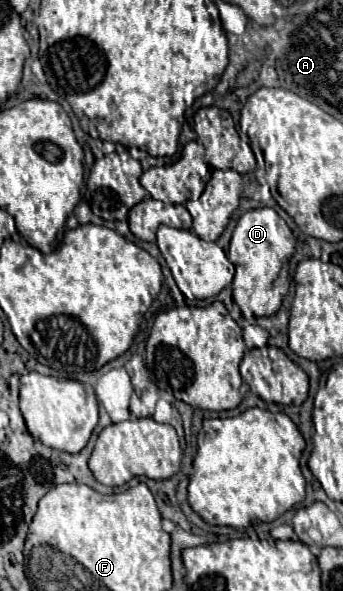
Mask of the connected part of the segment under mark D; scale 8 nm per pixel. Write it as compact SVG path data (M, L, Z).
M270 207L250 209L238 219L230 239L227 256L236 267L232 279L232 297L246 319L274 315L281 308L290 286L288 270L282 269L282 265L292 255L294 255L294 235L286 225L286 221L274 209Z

